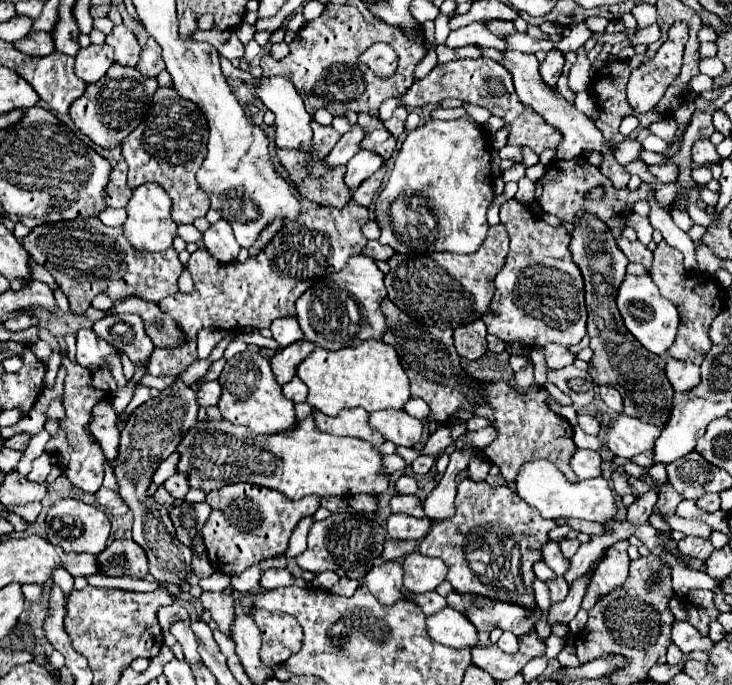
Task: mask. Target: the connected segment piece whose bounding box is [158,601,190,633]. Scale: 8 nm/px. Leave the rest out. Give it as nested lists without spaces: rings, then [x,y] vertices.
[[[174,601],[168,607],[160,607],[158,621],[162,625],[162,631],[166,633],[170,629],[170,623],[176,623],[176,621],[188,621],[190,623],[190,615],[188,615],[188,611],[178,601]]]

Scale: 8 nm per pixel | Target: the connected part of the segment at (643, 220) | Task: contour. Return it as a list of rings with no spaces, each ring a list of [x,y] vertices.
[[[632,212],[627,216],[625,224],[636,231],[638,240],[643,244],[648,245],[652,241],[654,229],[651,226],[648,217],[642,217]]]

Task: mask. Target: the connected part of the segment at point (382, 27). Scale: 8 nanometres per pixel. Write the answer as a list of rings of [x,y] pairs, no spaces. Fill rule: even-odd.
[[[328,3],[324,13],[318,19],[308,21],[298,35],[294,37],[294,41],[290,43],[290,53],[284,59],[274,59],[272,55],[264,55],[262,57],[262,71],[264,77],[286,77],[292,81],[292,85],[296,87],[296,91],[300,93],[300,97],[304,99],[306,111],[308,113],[316,113],[318,109],[328,109],[332,115],[346,115],[346,111],[354,111],[354,113],[368,113],[372,117],[378,117],[378,107],[382,101],[386,101],[388,97],[400,97],[404,95],[410,85],[414,83],[414,69],[418,65],[418,61],[422,61],[422,57],[426,55],[426,45],[418,45],[418,41],[406,41],[406,35],[400,29],[394,29],[386,23],[378,23],[378,25],[370,25],[364,21],[364,17],[360,15],[360,11],[354,5],[334,5]],[[374,43],[388,43],[400,57],[398,63],[398,71],[396,75],[392,75],[390,79],[378,79],[366,65],[358,63],[358,57]]]

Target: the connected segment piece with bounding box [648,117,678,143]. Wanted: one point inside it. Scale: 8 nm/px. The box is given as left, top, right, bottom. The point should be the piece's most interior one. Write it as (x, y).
(665, 129)

